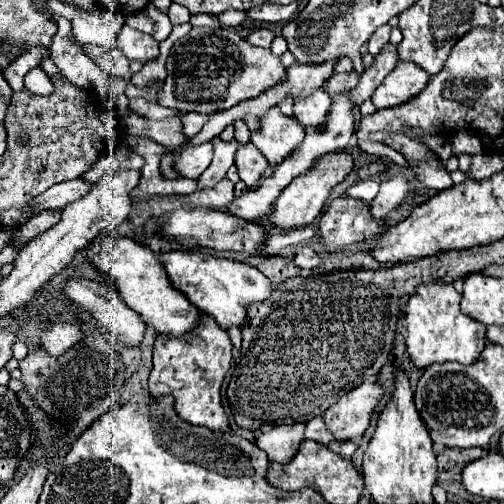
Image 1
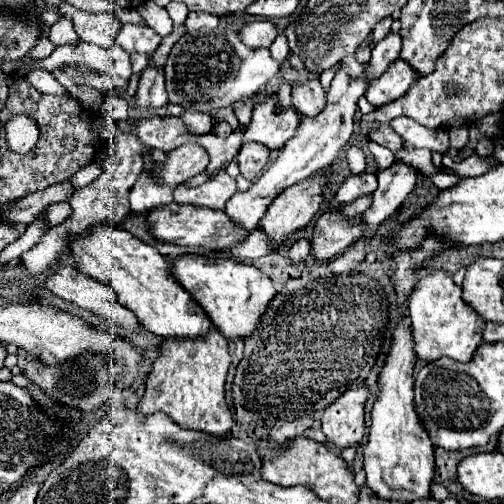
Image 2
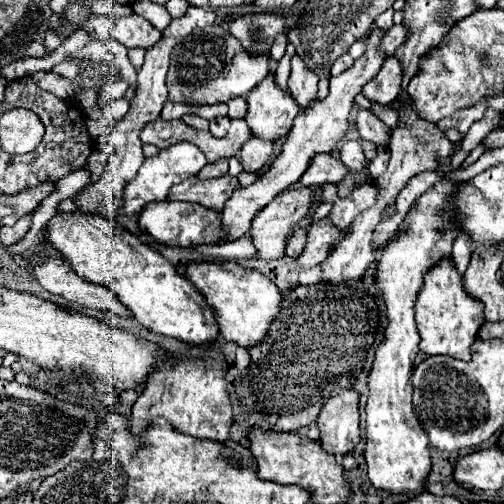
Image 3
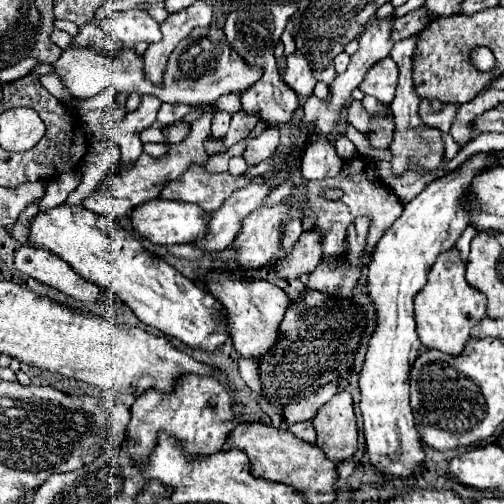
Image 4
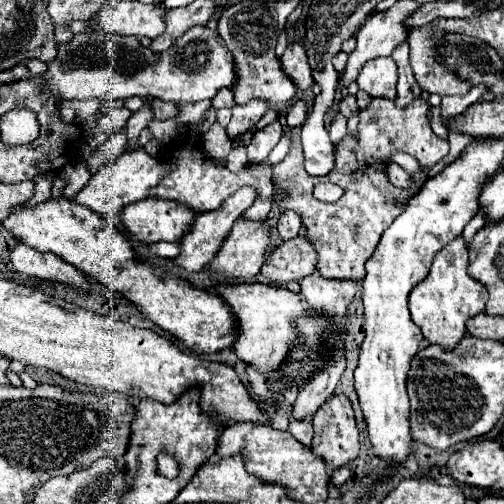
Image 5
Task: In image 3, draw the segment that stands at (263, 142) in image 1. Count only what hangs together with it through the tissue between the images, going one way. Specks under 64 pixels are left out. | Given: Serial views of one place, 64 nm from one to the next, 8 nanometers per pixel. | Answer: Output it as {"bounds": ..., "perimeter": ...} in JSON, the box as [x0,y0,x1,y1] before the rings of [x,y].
{"bounds":[246,74,300,142],"perimeter":[[[270,74],[250,92],[246,122],[254,138],[278,142],[290,132],[298,112],[300,106],[274,84]]]}

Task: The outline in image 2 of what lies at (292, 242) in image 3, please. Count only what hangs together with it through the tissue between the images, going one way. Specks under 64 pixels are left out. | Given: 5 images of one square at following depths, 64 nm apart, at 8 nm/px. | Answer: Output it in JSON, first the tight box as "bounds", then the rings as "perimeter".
{"bounds":[288,240,310,262],"perimeter":[[[298,240],[296,244],[290,246],[288,250],[288,256],[294,260],[294,262],[306,262],[310,258],[310,242],[308,240]]]}

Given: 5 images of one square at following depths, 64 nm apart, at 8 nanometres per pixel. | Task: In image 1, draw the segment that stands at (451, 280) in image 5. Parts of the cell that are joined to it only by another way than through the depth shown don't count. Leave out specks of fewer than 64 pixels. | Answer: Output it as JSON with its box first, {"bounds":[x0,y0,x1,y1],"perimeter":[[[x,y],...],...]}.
{"bounds":[406,284,488,370],"perimeter":[[[422,284],[406,306],[406,354],[414,368],[424,370],[434,362],[474,364],[488,344],[484,324],[470,320],[460,310],[460,294],[450,284]]]}

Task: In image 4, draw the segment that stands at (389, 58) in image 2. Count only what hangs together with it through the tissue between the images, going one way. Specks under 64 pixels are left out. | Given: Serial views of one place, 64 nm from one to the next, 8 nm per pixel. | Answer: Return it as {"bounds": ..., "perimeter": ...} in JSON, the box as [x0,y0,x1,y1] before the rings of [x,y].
{"bounds":[392,8,428,42],"perimeter":[[[418,8],[418,10],[394,20],[392,22],[392,40],[400,42],[404,38],[410,38],[412,34],[416,34],[424,28],[426,20],[428,20],[428,12],[424,12],[424,8]]]}

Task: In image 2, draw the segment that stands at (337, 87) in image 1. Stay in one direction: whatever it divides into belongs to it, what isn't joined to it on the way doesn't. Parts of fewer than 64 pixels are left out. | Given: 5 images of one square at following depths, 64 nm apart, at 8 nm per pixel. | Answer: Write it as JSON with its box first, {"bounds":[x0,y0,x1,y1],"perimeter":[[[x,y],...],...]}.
{"bounds":[341,56,363,79],"perimeter":[[[346,56],[343,59],[341,67],[341,70],[347,73],[352,79],[357,78],[363,71],[363,65],[354,56]]]}

